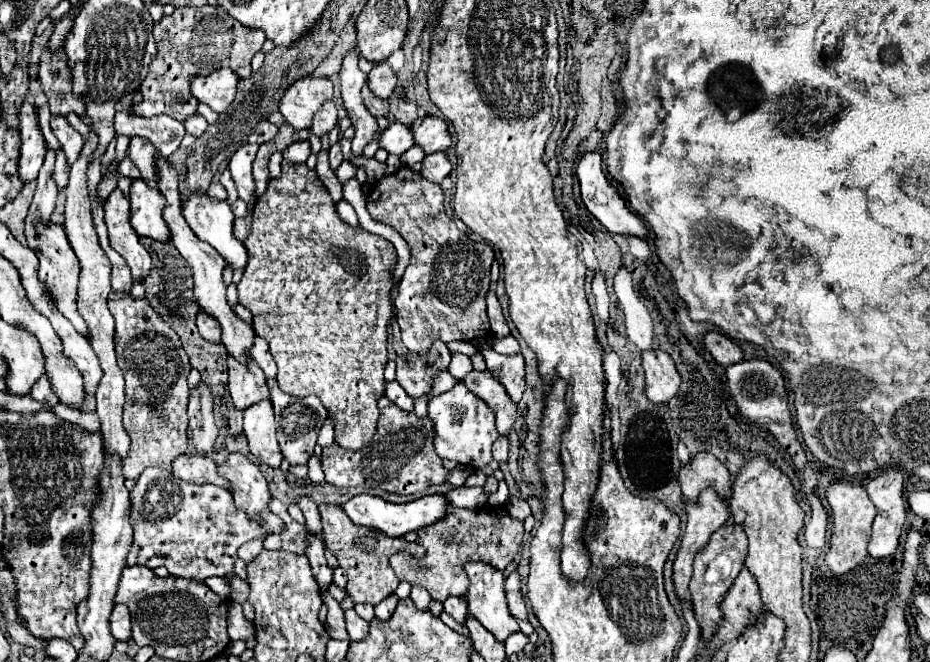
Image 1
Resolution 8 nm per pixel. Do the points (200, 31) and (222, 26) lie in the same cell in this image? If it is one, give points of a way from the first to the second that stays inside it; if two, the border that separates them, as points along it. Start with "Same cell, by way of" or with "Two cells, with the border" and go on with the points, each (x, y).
Same cell, by way of (209, 26)

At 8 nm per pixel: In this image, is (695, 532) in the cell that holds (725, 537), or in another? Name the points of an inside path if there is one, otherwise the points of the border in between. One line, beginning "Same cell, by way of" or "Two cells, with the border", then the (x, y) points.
Two cells, with the border (691, 603), (689, 583), (693, 574), (694, 558), (701, 553), (703, 547), (706, 547), (710, 536), (730, 522)

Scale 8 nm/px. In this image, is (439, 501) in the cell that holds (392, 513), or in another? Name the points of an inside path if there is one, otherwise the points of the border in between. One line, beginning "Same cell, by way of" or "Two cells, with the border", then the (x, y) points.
Same cell, by way of (413, 513)

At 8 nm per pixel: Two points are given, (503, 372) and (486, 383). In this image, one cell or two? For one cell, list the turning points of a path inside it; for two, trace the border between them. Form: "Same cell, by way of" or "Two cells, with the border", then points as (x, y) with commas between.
Two cells, with the border (487, 369), (504, 386), (510, 398), (517, 403)

